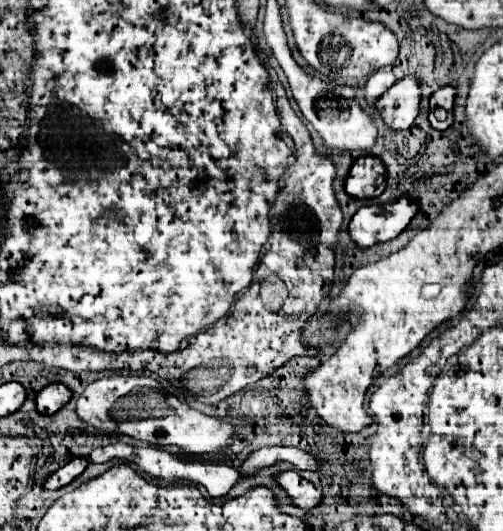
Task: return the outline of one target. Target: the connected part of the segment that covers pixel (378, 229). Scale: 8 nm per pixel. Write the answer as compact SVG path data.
M400 198L384 206L364 206L350 220L348 234L358 248L370 248L378 242L396 238L418 212L418 204Z

